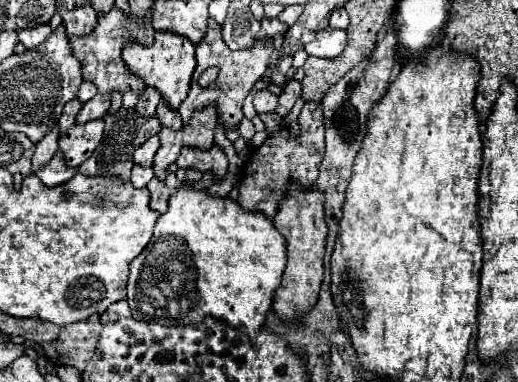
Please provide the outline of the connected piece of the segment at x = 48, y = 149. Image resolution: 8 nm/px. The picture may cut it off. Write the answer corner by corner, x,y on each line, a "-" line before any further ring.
51,130
49,134
45,134
43,139
36,144
35,152
31,159
32,172
37,172
53,158
53,154
57,152
57,140
59,140
59,132

